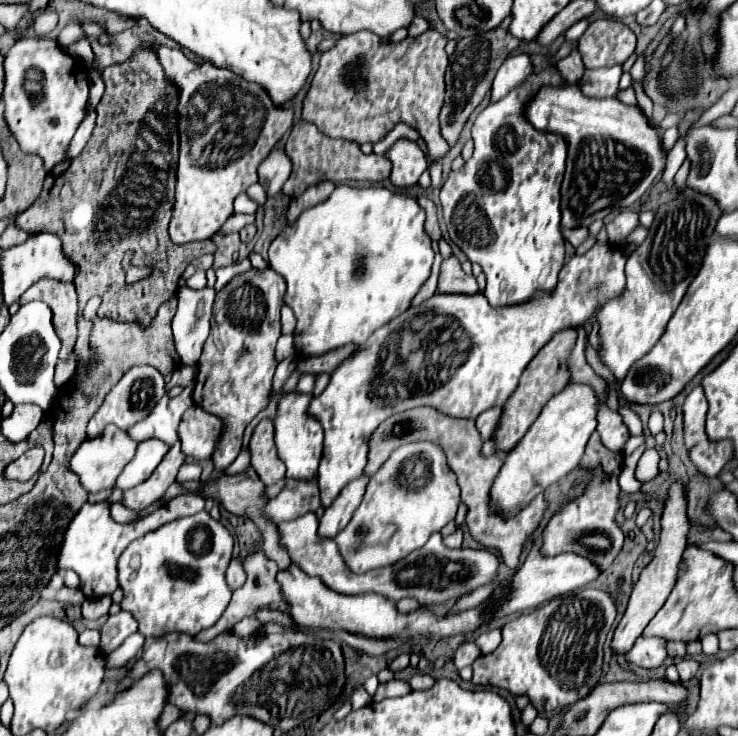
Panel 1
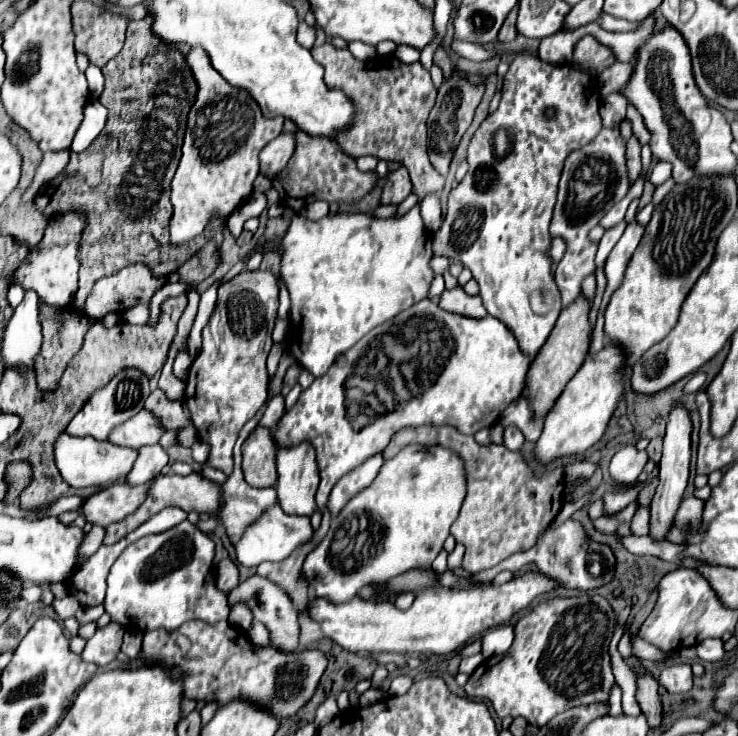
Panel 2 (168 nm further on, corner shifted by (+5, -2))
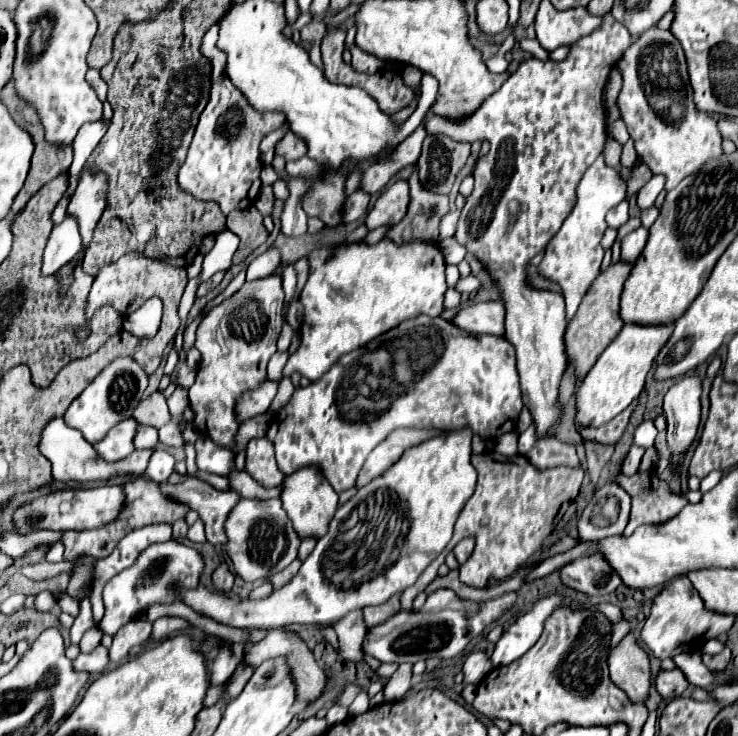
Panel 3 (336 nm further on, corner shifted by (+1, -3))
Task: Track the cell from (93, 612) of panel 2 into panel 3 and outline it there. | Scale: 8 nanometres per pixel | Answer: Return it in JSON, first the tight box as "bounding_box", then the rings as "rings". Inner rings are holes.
{"bounding_box":[71,598,95,644],"rings":[[[85,598],[79,602],[79,614],[71,626],[71,642],[77,644],[83,636],[83,632],[93,626],[95,626],[95,620],[93,620],[93,612],[91,612],[91,602],[89,602],[89,598]]]}

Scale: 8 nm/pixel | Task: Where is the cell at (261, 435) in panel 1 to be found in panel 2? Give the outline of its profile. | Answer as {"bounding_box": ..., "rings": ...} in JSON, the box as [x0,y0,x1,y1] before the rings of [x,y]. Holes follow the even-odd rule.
{"bounding_box":[243,427,277,487],"rings":[[[255,427],[255,431],[243,443],[243,475],[251,487],[273,487],[277,481],[275,471],[277,449],[271,429]]]}

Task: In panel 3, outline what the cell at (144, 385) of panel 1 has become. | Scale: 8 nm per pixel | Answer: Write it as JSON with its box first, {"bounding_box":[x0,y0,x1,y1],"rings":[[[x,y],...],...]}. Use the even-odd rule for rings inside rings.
{"bounding_box":[63,358,147,444],"rings":[[[115,358],[95,380],[89,384],[81,396],[77,396],[69,410],[65,412],[63,420],[67,426],[79,430],[91,444],[97,444],[97,440],[103,440],[109,428],[119,424],[121,420],[129,418],[133,414],[133,408],[143,398],[143,392],[147,388],[147,374],[145,370],[133,360],[133,358]]]}

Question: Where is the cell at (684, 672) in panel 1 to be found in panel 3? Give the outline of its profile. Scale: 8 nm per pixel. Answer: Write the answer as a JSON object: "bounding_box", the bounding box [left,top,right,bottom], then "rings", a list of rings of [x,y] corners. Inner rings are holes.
{"bounding_box":[655,668,689,698],"rings":[[[679,668],[661,670],[655,680],[655,688],[663,698],[677,698],[689,688],[689,680]]]}

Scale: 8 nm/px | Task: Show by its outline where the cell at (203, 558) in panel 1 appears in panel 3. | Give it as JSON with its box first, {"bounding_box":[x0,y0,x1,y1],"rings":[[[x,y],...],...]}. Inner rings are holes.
{"bounding_box":[98,538,205,637],"rings":[[[173,538],[167,542],[151,544],[139,554],[133,566],[113,576],[103,588],[105,614],[98,624],[99,628],[103,633],[113,637],[121,626],[128,623],[129,620],[135,620],[135,616],[147,610],[149,606],[177,602],[177,588],[197,588],[197,584],[201,582],[203,570],[205,570],[205,558],[193,546],[187,546]]]}

